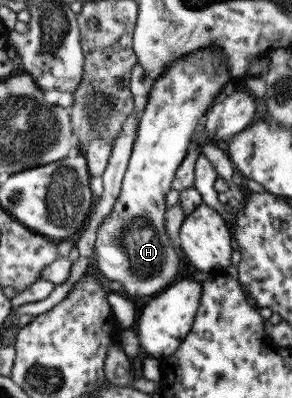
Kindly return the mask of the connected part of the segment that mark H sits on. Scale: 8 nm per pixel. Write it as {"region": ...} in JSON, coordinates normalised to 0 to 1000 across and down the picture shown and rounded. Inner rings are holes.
{"region":[[[719,116],[716,121],[692,121],[668,128],[661,136],[640,138],[627,151],[596,156],[555,186],[555,193],[524,214],[524,221],[507,234],[507,256],[490,279],[490,291],[479,299],[479,319],[455,369],[455,387],[442,405],[442,425],[428,435],[418,482],[411,482],[411,495],[404,495],[397,505],[397,518],[390,518],[384,538],[363,548],[363,555],[349,558],[349,568],[342,568],[342,578],[336,578],[336,598],[329,598],[322,636],[336,691],[349,691],[360,701],[377,704],[377,711],[390,711],[390,721],[418,721],[418,731],[428,731],[438,741],[473,741],[473,751],[524,754],[534,744],[555,741],[555,734],[568,731],[568,724],[582,721],[589,706],[596,706],[596,696],[603,696],[610,681],[616,681],[616,646],[610,646],[610,636],[596,631],[596,616],[589,616],[575,575],[568,573],[568,535],[575,530],[575,520],[568,520],[568,490],[592,477],[592,460],[606,447],[606,430],[616,425],[640,389],[647,389],[651,362],[664,344],[658,334],[675,327],[678,309],[685,309],[685,294],[705,284],[705,274],[716,274],[716,269],[729,264],[726,254],[753,239],[753,229],[774,219],[774,209],[788,209],[791,204],[815,206],[791,188],[784,158],[777,156],[777,143],[764,123],[753,116]]]}

